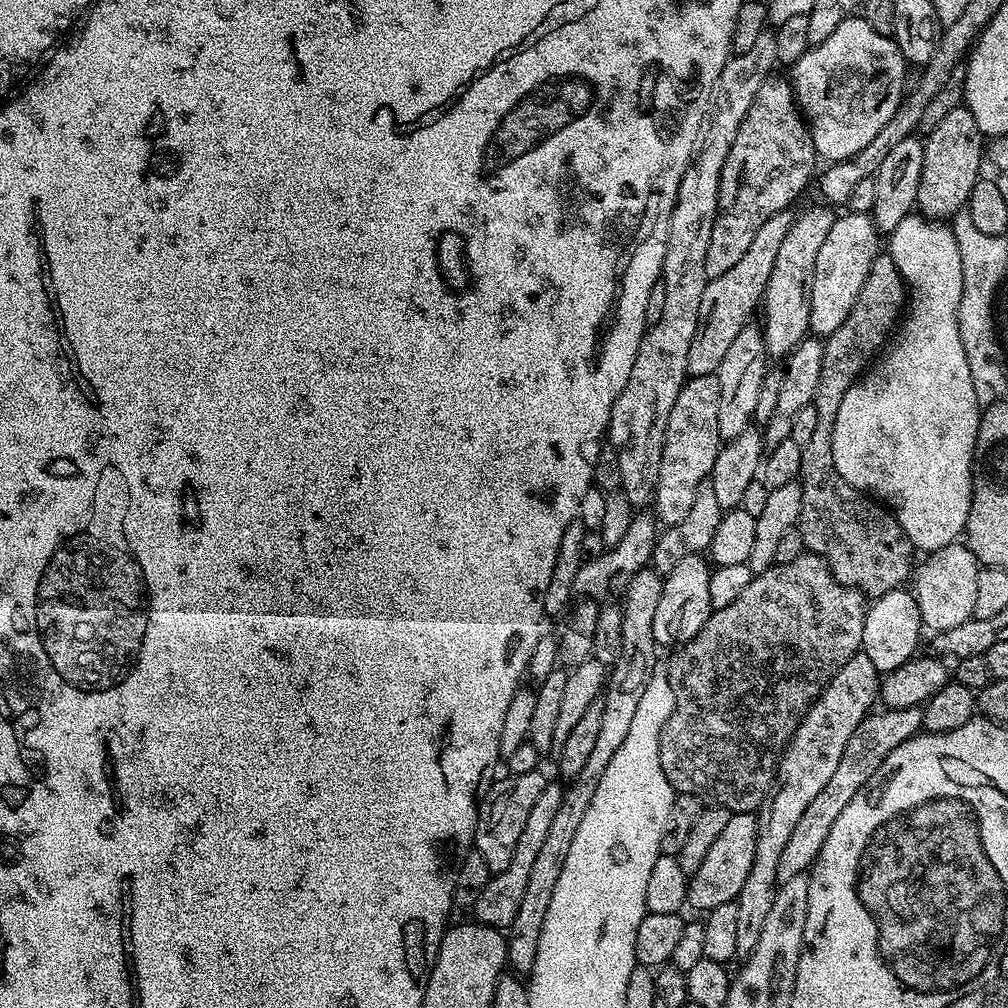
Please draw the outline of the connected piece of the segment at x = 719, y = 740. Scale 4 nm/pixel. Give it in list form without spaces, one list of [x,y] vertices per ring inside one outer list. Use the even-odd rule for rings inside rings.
[[[805,554],[794,558],[794,562],[785,564],[775,563],[765,572],[757,572],[753,575],[750,586],[730,602],[730,606],[722,606],[713,611],[712,617],[698,630],[698,634],[689,644],[679,645],[672,656],[672,661],[666,664],[670,686],[674,690],[674,710],[670,718],[662,726],[658,754],[662,762],[662,770],[670,782],[673,792],[677,794],[694,794],[699,800],[709,805],[725,808],[731,812],[755,813],[760,805],[768,799],[773,783],[776,779],[776,766],[785,746],[792,741],[792,736],[798,730],[798,726],[804,720],[804,716],[810,710],[810,706],[820,697],[820,691],[832,681],[834,674],[850,662],[857,652],[862,649],[862,626],[864,625],[864,613],[866,611],[866,597],[857,588],[851,588],[840,584],[834,578],[834,574],[828,569],[828,563],[821,556]]]

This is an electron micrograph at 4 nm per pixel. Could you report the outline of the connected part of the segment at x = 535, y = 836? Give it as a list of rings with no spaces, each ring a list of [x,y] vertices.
[[[556,782],[548,783],[546,790],[542,790],[542,794],[538,794],[538,802],[534,802],[534,807],[526,818],[526,827],[518,838],[518,846],[514,846],[514,858],[510,858],[510,866],[506,866],[504,872],[495,873],[489,879],[486,890],[482,890],[482,894],[478,894],[474,915],[476,915],[475,919],[479,923],[491,928],[506,930],[514,922],[514,917],[518,915],[518,909],[522,903],[522,897],[526,894],[526,882],[530,878],[530,866],[534,866],[542,842],[550,830],[550,822],[553,821],[554,814],[557,813],[563,797],[564,788],[561,785],[556,785]]]

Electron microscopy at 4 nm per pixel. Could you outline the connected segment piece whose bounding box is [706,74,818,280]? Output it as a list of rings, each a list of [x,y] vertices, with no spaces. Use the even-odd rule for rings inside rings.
[[[787,75],[768,76],[738,130],[738,138],[734,138],[734,146],[730,146],[730,154],[726,154],[726,166],[722,166],[716,221],[710,234],[710,250],[706,250],[709,280],[726,274],[746,254],[766,218],[793,207],[804,187],[811,180],[813,183],[816,163],[816,147],[797,105],[791,79]]]

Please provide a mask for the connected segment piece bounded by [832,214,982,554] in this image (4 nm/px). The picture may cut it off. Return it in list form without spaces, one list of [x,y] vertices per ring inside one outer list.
[[[913,214],[902,218],[902,222],[898,222],[898,226],[887,237],[886,252],[887,255],[894,258],[894,266],[898,266],[904,279],[906,311],[903,313],[894,335],[887,341],[886,347],[883,349],[884,357],[882,357],[882,352],[879,359],[846,390],[846,394],[842,398],[842,406],[838,406],[838,414],[832,431],[832,453],[838,474],[842,474],[846,478],[846,482],[850,482],[850,486],[854,486],[858,491],[887,506],[896,521],[902,526],[913,549],[920,551],[921,548],[921,553],[927,554],[936,552],[948,544],[957,543],[961,539],[962,533],[968,526],[970,502],[972,501],[972,456],[976,453],[982,406],[974,394],[974,382],[970,378],[970,366],[966,362],[966,350],[962,346],[958,326],[958,310],[962,302],[962,254],[958,250],[955,231],[947,223],[923,214]]]

